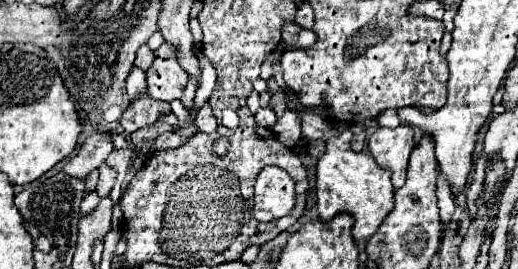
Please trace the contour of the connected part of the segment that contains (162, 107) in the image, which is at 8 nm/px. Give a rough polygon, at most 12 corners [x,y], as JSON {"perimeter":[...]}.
{"perimeter":[[143,94],[121,116],[125,134],[153,126],[171,106]]}

